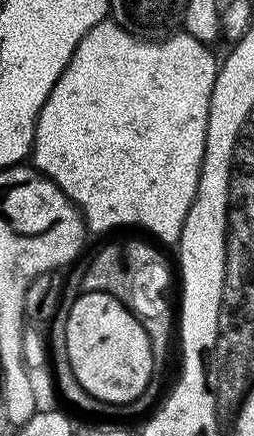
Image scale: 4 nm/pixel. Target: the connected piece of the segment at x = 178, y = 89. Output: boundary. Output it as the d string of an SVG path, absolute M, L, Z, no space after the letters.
M114 20L97 23L84 36L81 44L77 44L69 64L54 79L53 92L49 92L49 100L45 100L39 113L39 119L35 125L33 166L40 174L53 180L53 184L57 184L57 188L61 188L61 192L65 192L65 196L69 196L69 200L79 207L88 231L111 230L114 226L144 226L149 233L156 234L160 238L158 239L160 243L178 243L185 220L189 216L189 208L197 196L199 177L203 171L209 104L215 78L219 75L217 58L215 62L211 50L212 47L208 43L182 32L176 32L171 37L162 40L134 38L129 31L123 30Z

